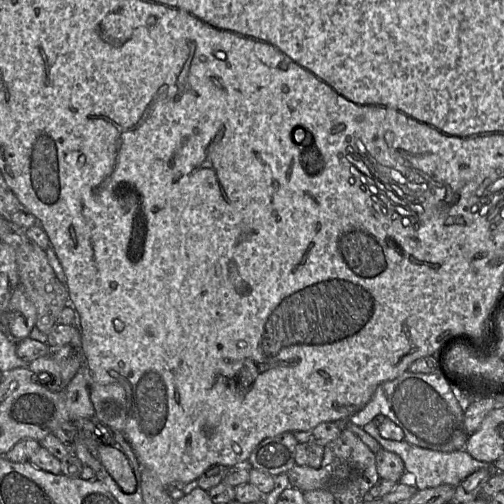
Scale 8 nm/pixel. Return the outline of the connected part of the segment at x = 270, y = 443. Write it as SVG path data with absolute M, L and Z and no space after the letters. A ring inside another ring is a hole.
M293 432L266 438L253 449L247 463L272 476L286 474L296 465L295 448L297 444L298 441Z

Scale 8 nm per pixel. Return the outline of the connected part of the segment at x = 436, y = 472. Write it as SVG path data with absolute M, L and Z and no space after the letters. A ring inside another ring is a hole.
M372 422L366 424L362 428L380 444L381 448L394 452L401 457L404 462L405 472L415 476L414 487L418 490L433 488L440 485L458 486L469 475L488 465L492 465L475 460L466 450L440 452L409 444L405 440L394 441L383 438L378 431L378 426Z

